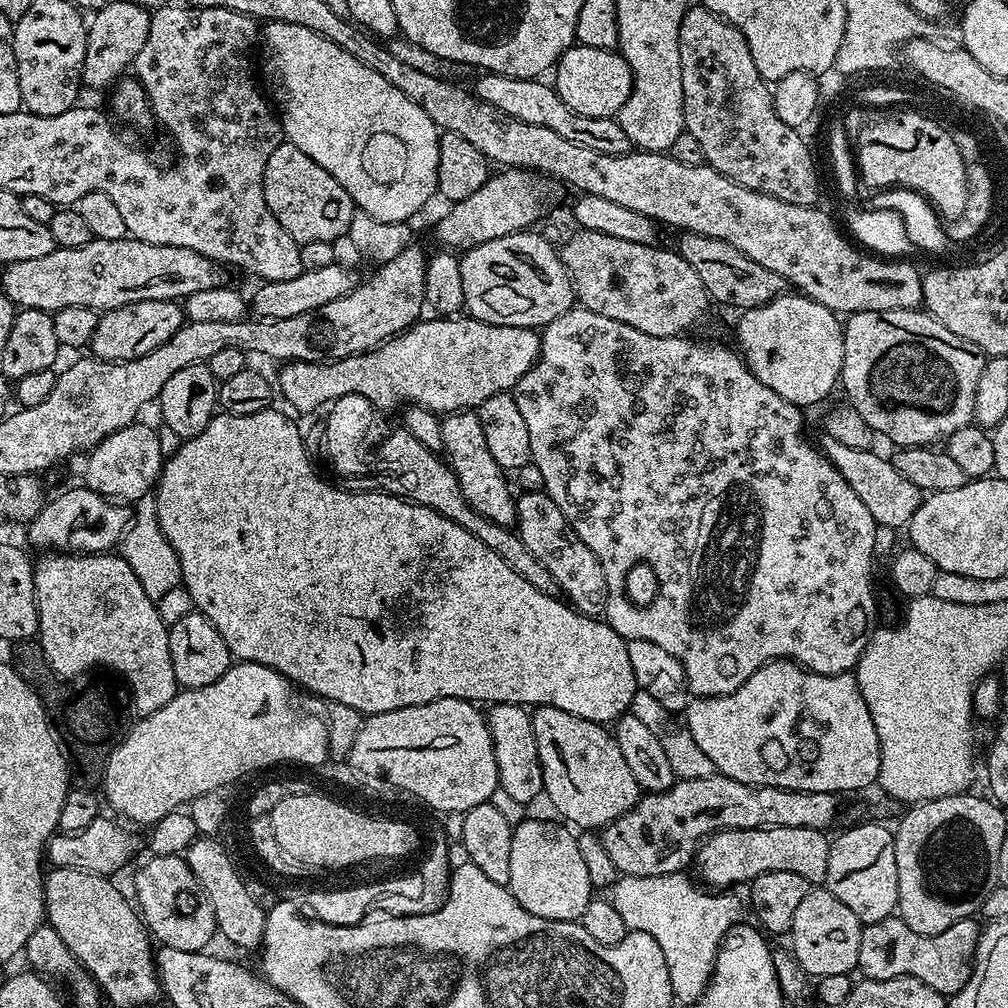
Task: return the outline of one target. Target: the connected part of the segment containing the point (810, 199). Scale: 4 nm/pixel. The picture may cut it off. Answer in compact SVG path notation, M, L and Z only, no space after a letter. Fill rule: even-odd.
M702 6L689 7L682 18L682 26L680 27L680 57L682 58L684 126L690 134L694 134L695 140L698 141L698 146L702 146L704 163L710 165L714 170L726 174L726 178L730 178L750 190L758 190L762 194L770 194L782 202L790 202L798 206L815 205L819 201L816 199L820 196L820 176L816 173L816 160L812 157L812 152L808 149L807 142L800 137L801 133L797 129L786 126L786 122L782 122L782 118L778 118L778 110L774 110L774 102L772 101L772 88L769 81L762 78L758 66L754 66L754 58L750 58L750 46L746 46L746 38L742 33L733 24L728 23L718 14L706 10Z

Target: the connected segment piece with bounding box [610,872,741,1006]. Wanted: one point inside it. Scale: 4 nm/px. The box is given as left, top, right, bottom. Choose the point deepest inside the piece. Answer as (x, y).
(688, 924)

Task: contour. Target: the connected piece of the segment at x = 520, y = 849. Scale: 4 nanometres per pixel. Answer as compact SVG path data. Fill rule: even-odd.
M524 820L513 827L510 882L506 887L530 914L547 920L576 922L594 899L594 889L586 870L586 858L582 858L579 839L575 835L572 837L573 829L552 820Z

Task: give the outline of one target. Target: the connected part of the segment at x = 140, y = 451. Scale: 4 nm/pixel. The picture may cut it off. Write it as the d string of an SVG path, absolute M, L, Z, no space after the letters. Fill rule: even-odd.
M140 423L127 424L87 453L88 465L84 468L83 480L87 488L107 496L113 502L135 502L155 489L166 457L159 449L155 427Z

